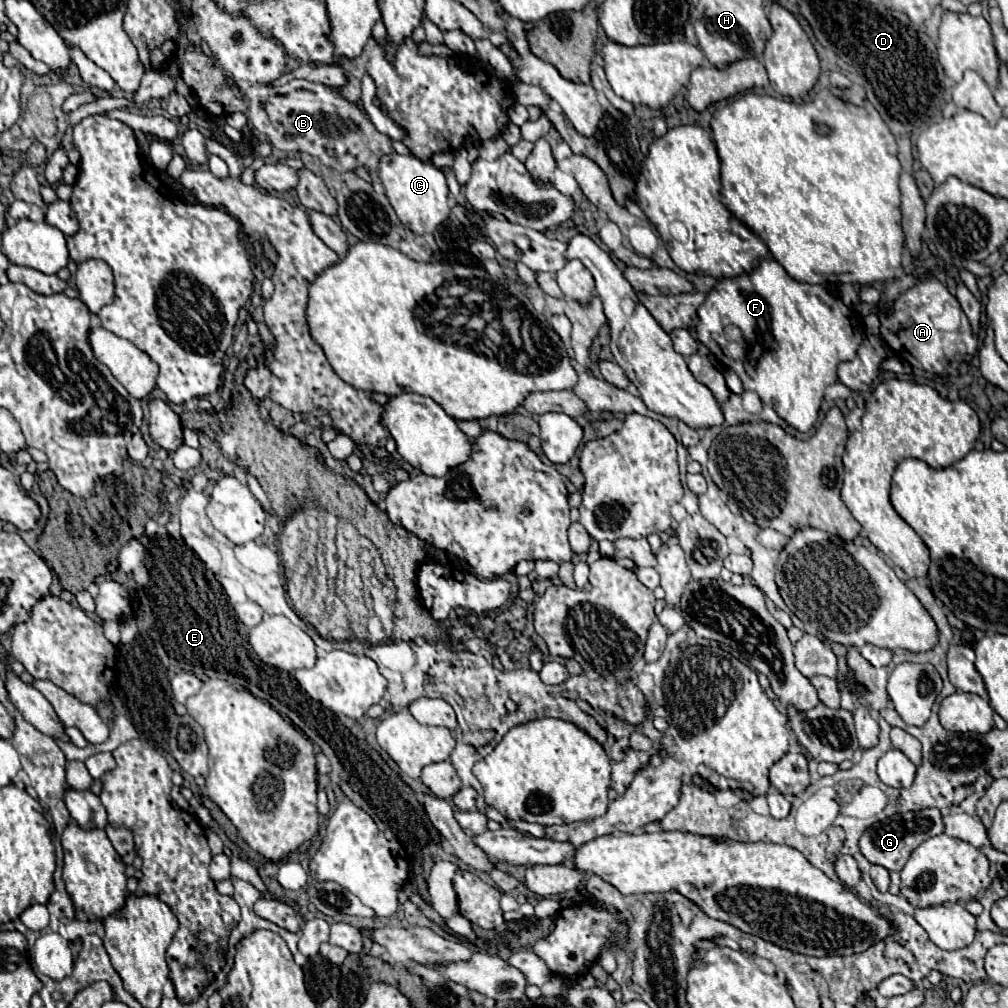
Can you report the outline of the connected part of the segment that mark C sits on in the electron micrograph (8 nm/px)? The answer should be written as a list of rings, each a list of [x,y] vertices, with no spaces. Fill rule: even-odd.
[[[386,154],[380,160],[378,166],[378,176],[386,188],[386,196],[396,210],[400,222],[410,228],[416,234],[424,232],[434,232],[438,224],[442,224],[448,218],[448,184],[444,174],[434,168],[432,164],[424,164],[412,154],[402,156],[402,154]]]

